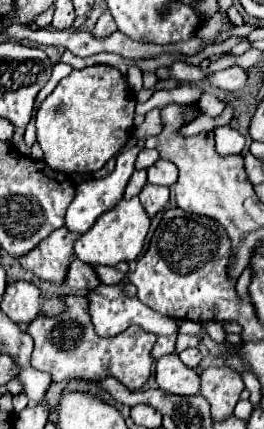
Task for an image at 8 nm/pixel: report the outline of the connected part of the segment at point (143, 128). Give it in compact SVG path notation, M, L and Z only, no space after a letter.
M151 109L151 111L145 115L143 125L139 125L139 127L135 129L135 135L137 135L137 139L139 139L139 141L145 141L147 137L157 135L157 133L161 131L161 127L163 127L161 111L159 111L159 109Z

